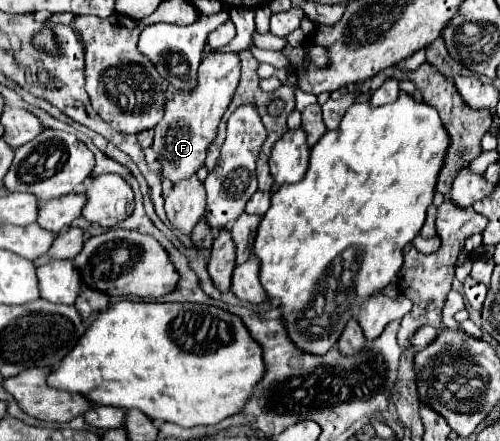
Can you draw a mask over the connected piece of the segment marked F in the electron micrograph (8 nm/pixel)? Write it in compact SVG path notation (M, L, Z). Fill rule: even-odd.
M210 52L198 68L198 86L196 90L184 94L176 94L172 100L164 104L164 116L154 128L152 148L160 160L162 178L172 184L180 180L188 180L196 174L206 160L208 146L214 142L218 134L218 124L234 98L234 90L240 80L240 60L238 54L220 54Z

